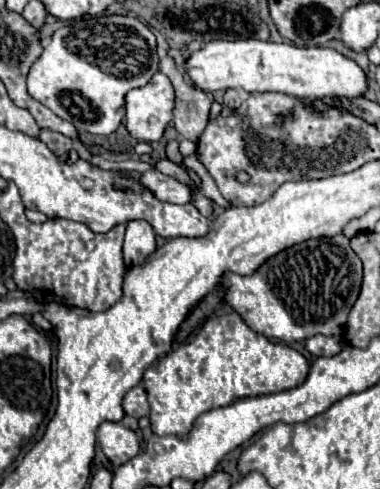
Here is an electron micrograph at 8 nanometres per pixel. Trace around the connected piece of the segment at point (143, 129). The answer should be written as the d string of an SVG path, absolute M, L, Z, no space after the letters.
M154 74L152 80L126 94L124 126L128 134L142 142L158 142L172 120L172 84L166 74Z

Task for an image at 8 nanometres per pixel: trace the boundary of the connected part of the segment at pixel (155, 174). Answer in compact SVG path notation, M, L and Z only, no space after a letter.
M158 170L144 172L140 182L144 182L144 186L148 186L164 202L188 204L188 202L192 202L192 196L194 196L194 186L182 184L176 178L166 176L166 174L158 172Z

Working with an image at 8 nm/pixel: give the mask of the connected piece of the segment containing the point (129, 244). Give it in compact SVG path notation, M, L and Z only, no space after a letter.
M128 222L124 238L126 266L142 264L156 250L156 234L148 222Z

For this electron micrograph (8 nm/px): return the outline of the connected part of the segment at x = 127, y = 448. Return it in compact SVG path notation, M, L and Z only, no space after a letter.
M104 422L98 428L98 442L104 452L104 456L120 466L134 458L140 452L140 440L136 432L124 428L120 422Z

